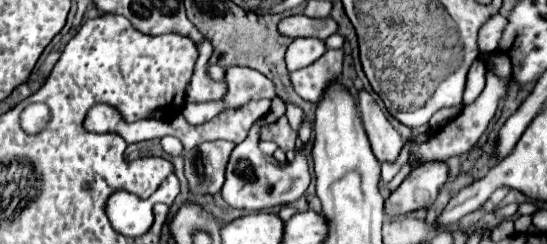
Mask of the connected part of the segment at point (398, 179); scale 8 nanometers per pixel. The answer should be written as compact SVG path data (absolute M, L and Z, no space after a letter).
M406 162L390 183L384 183L382 178L380 178L379 189L389 189L391 191L395 190L411 173L412 170L413 169L411 164L409 162Z

